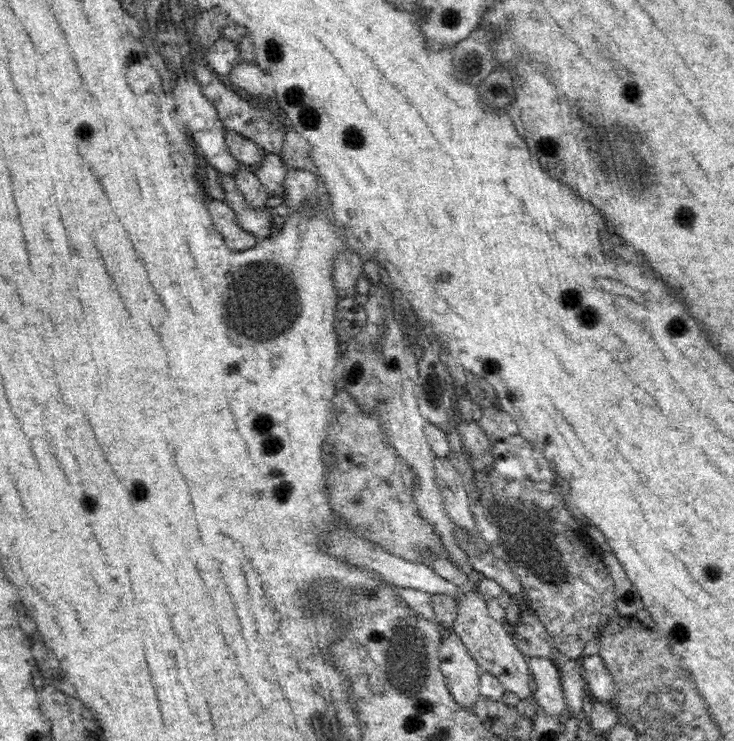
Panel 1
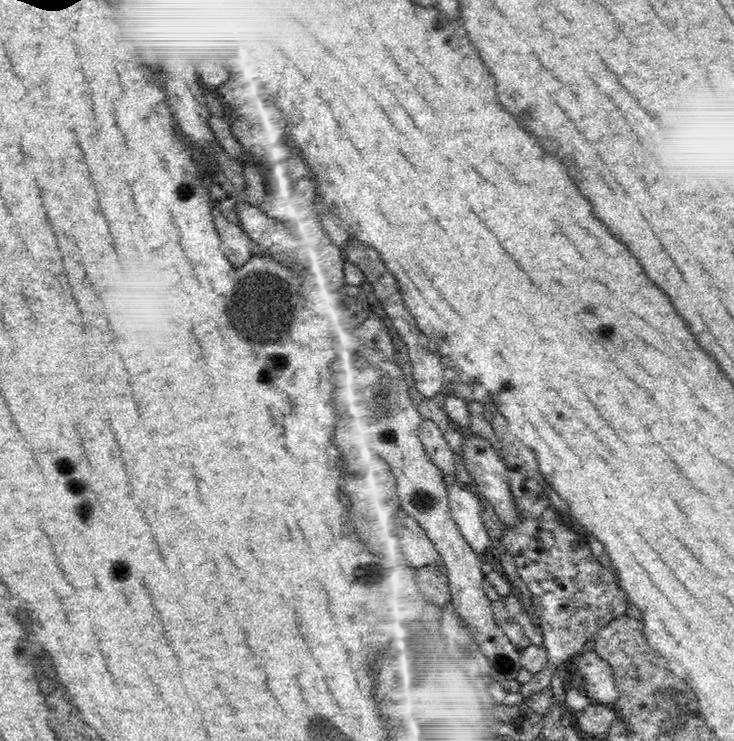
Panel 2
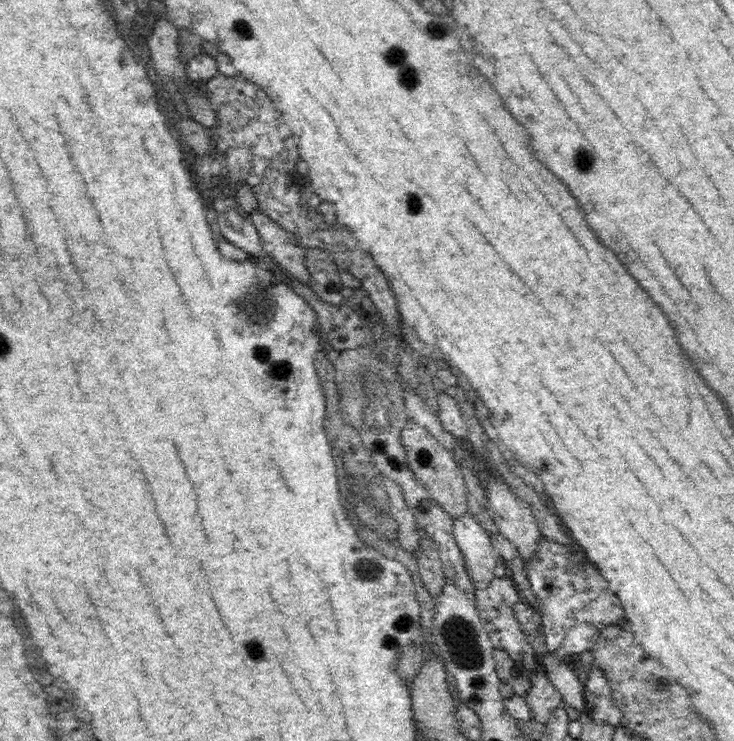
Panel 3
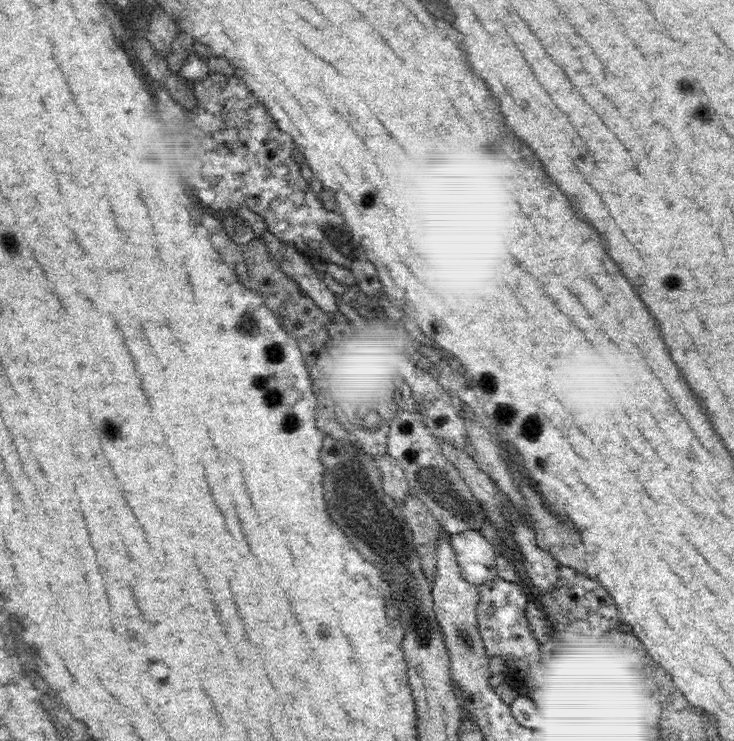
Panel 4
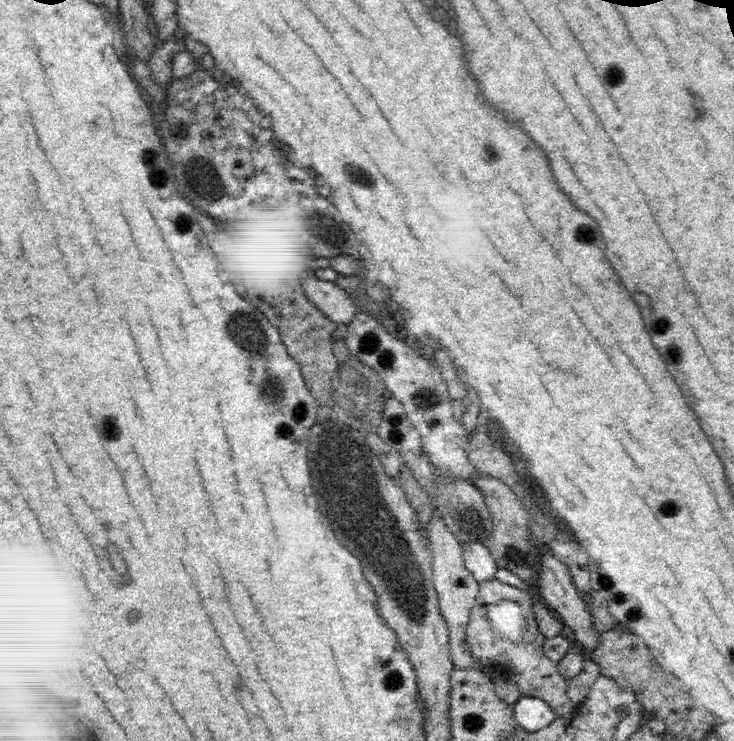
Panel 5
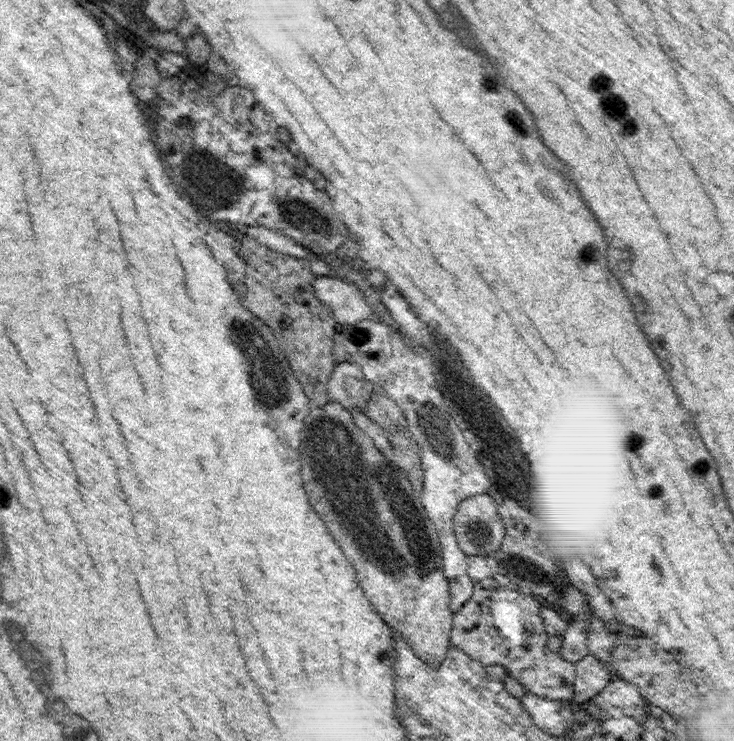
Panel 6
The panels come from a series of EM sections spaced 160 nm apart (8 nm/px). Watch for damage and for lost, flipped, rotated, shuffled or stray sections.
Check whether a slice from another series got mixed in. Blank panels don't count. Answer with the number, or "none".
none

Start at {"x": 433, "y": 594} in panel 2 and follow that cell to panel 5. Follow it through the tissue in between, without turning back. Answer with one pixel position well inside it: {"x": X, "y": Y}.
{"x": 414, "y": 492}

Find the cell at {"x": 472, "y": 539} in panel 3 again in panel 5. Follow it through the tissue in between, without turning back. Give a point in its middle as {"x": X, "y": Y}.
{"x": 479, "y": 561}

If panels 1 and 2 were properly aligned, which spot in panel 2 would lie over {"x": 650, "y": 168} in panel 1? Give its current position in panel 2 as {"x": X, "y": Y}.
{"x": 648, "y": 162}

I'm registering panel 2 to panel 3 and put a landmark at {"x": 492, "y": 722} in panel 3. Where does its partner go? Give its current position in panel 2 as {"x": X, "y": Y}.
{"x": 490, "y": 716}

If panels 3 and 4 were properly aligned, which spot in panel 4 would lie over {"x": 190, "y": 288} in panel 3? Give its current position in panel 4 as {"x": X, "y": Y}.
{"x": 190, "y": 288}

